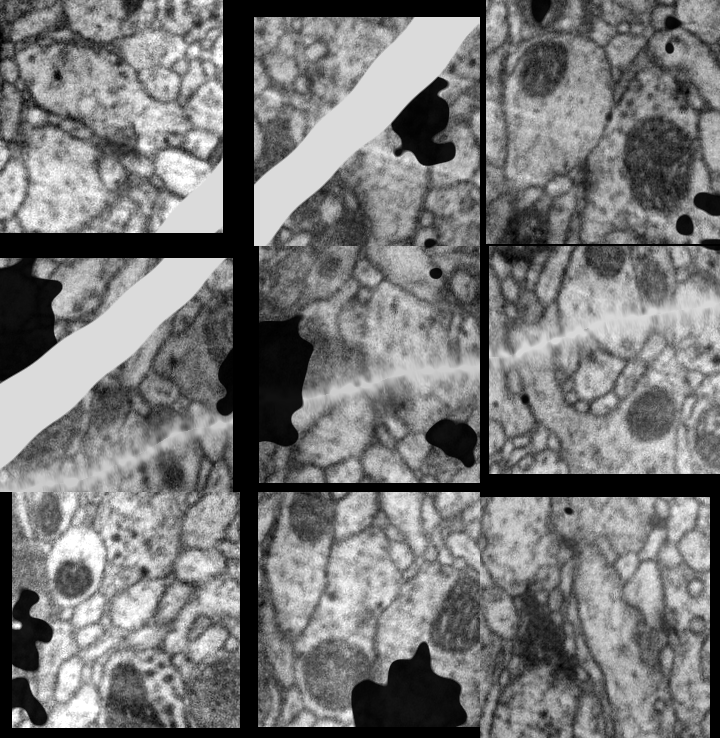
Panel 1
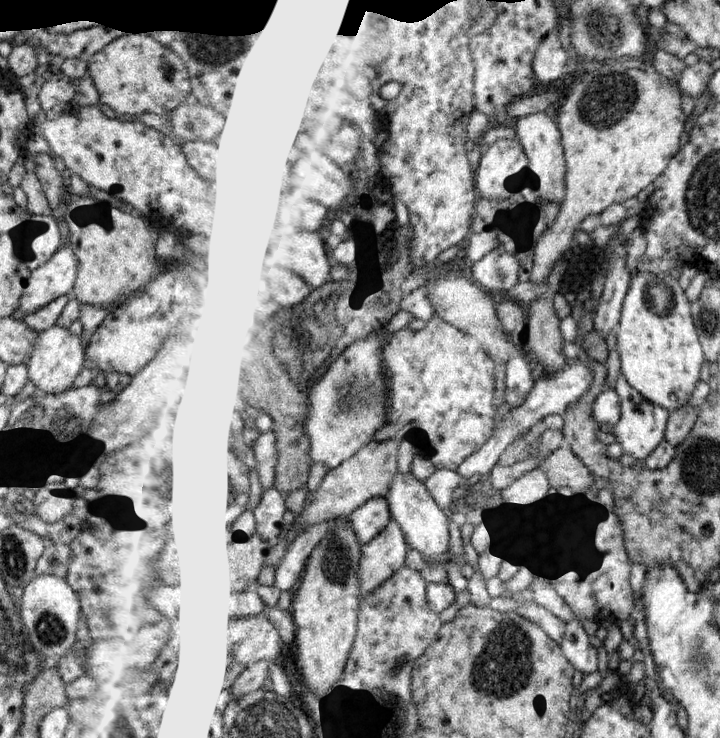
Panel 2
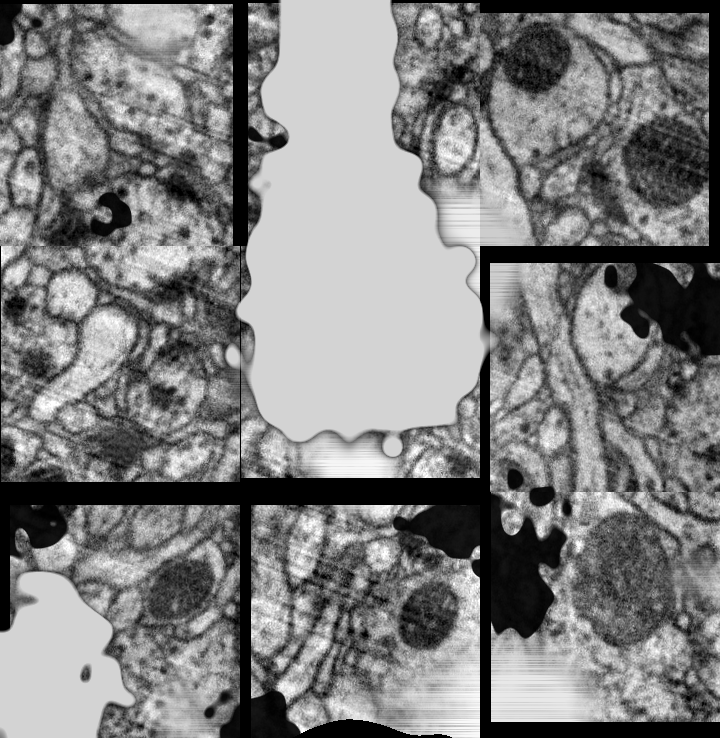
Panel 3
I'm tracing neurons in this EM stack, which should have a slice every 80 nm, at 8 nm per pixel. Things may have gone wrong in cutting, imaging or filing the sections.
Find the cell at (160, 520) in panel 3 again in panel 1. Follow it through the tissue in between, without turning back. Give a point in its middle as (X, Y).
(211, 520)

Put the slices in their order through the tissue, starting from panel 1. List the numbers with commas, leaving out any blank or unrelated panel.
1, 2, 3

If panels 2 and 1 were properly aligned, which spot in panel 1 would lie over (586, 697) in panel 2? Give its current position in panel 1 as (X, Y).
(507, 667)

